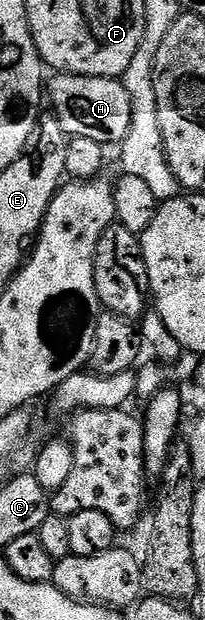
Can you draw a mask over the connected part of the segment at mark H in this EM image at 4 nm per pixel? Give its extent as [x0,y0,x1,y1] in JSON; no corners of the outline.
[47,72,131,146]

